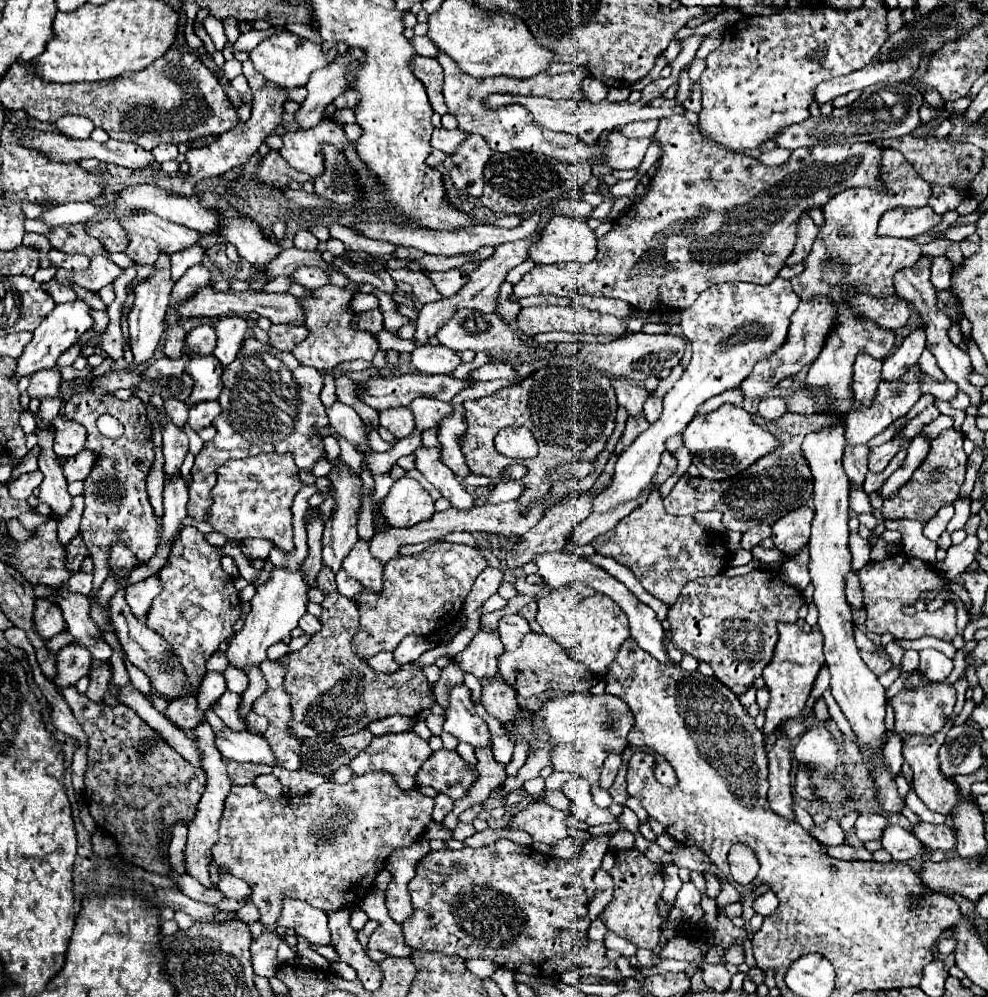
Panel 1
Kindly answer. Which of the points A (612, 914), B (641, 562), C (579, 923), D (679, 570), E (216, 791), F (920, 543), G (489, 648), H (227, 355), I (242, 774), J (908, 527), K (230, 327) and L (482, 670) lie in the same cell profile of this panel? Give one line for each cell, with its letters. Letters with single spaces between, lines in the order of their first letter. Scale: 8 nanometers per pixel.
A
B D
C
E
F J
G L
H K
I

